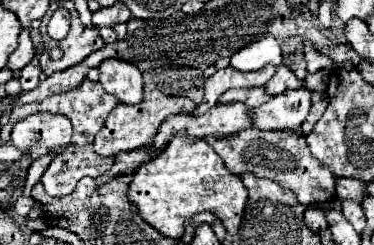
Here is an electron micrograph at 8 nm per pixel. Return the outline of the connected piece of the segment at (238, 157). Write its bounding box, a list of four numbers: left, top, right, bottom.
[206,127,336,209]

